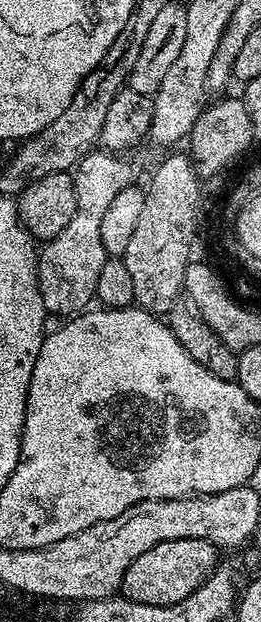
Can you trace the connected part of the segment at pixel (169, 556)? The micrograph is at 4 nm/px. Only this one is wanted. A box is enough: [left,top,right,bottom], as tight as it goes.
[119,539,218,605]

